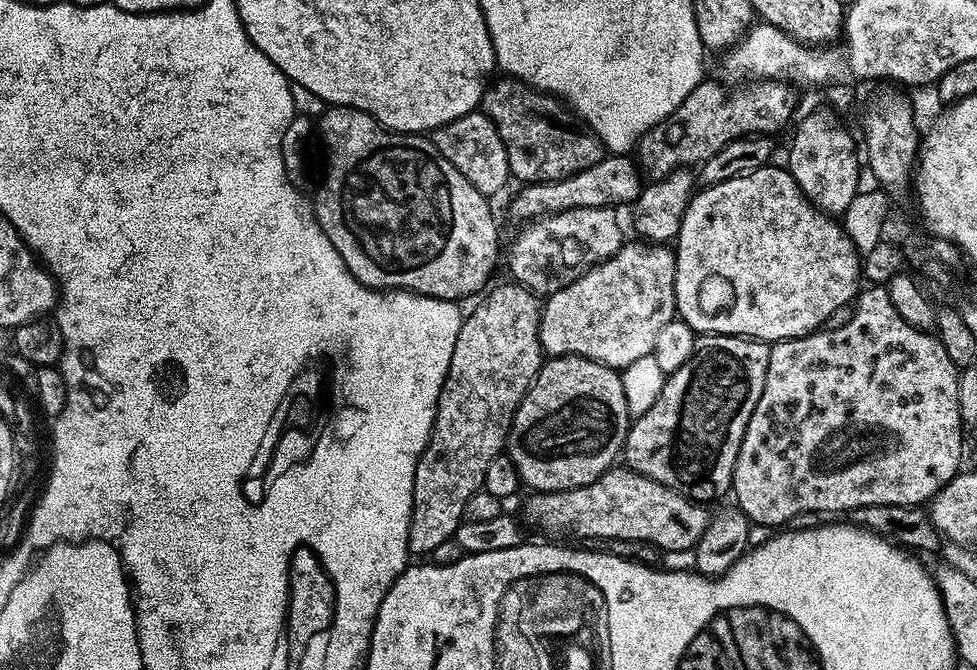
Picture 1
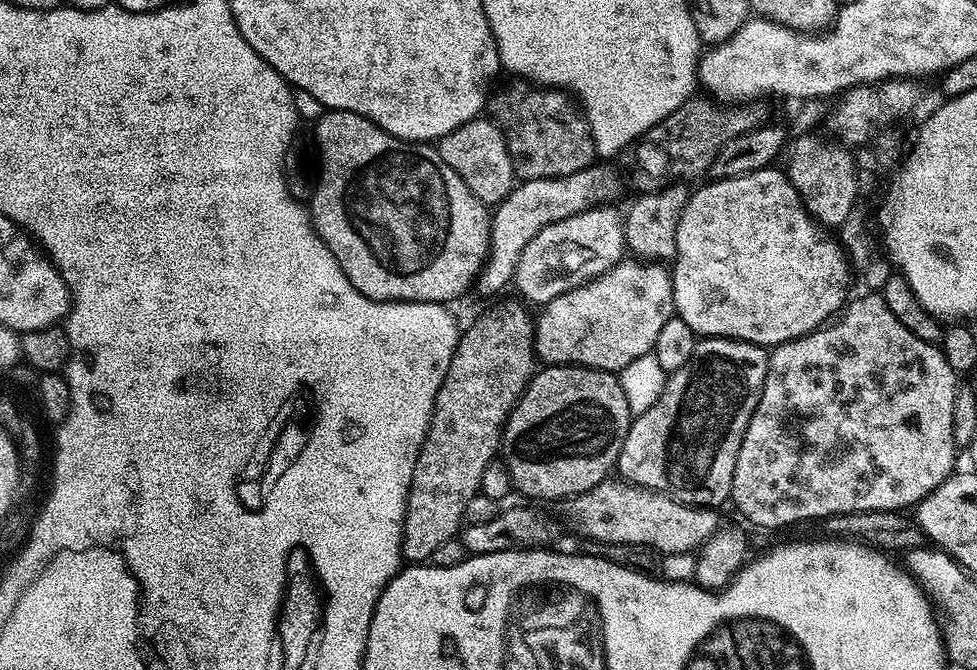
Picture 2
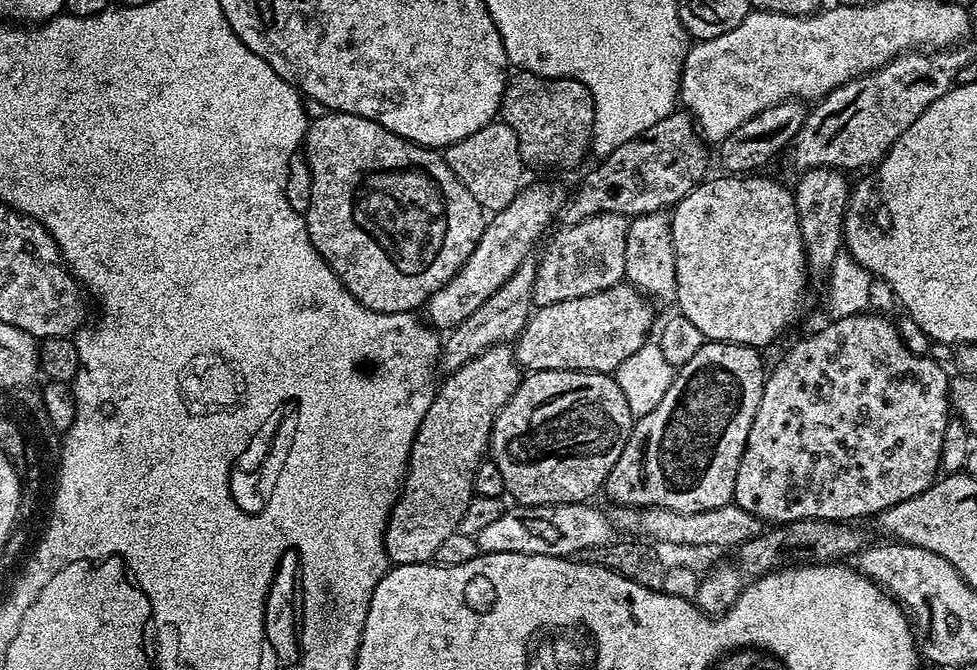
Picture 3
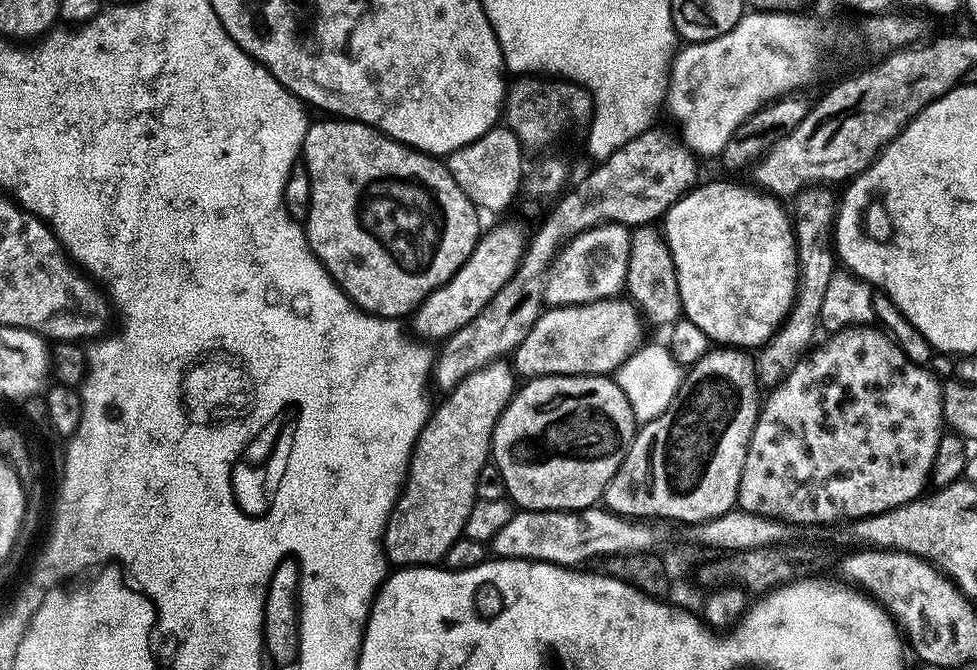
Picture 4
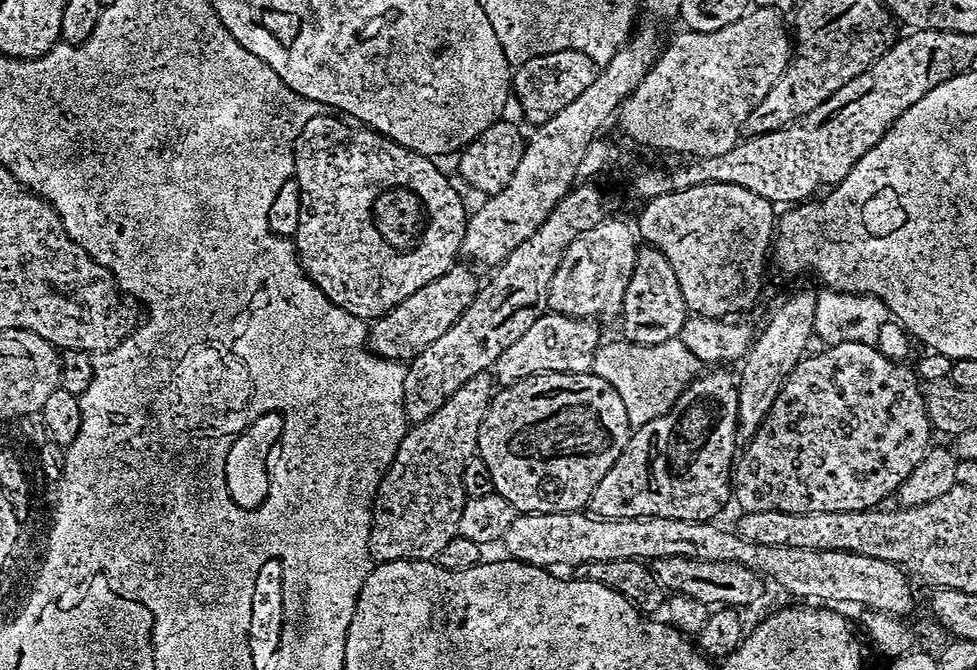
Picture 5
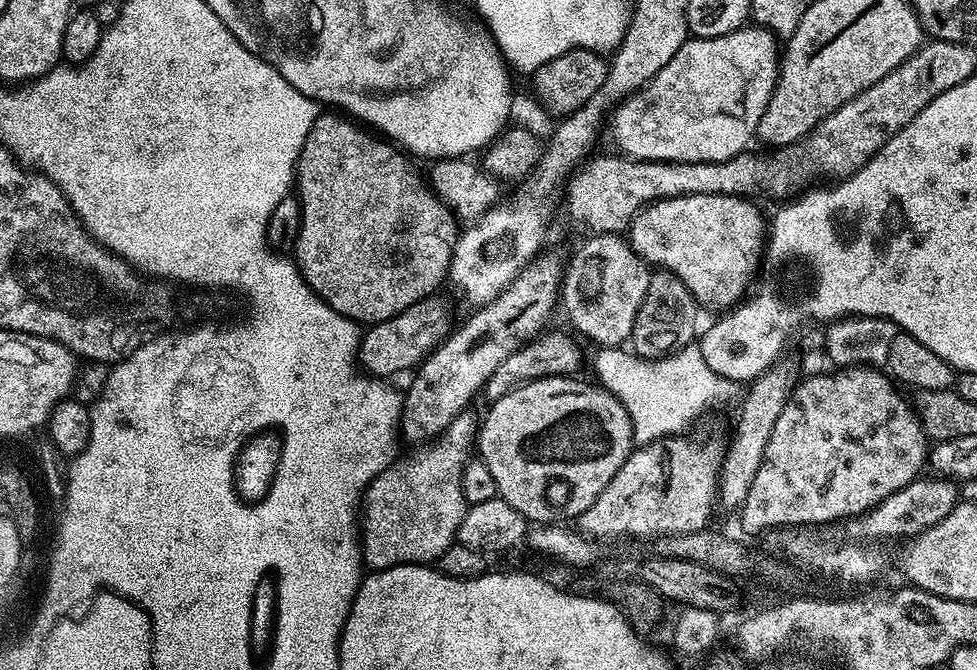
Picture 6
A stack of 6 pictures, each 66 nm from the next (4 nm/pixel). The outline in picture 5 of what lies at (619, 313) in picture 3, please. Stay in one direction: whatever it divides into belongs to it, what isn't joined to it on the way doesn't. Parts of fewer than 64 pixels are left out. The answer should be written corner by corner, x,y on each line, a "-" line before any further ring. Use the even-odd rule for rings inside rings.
545,315
531,334
518,338
506,354
496,363
494,375
508,386
527,382
547,372
590,372
601,351
600,332
593,321
578,316

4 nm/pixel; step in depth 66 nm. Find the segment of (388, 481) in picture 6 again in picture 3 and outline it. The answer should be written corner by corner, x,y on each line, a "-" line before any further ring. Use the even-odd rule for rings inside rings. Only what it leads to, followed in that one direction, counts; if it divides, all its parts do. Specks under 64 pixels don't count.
497,346
488,348
478,358
466,362
447,379
433,395
430,410
426,410
426,418
422,418
420,429
416,431
412,451
408,454
404,483
392,506
392,515
388,517
384,548
387,549
389,561
393,565
429,563
442,542
458,531
462,514
466,514
466,506
470,506
474,495
472,487
476,468
485,460
490,448
496,415
518,390
522,369
517,364
516,353
511,347

